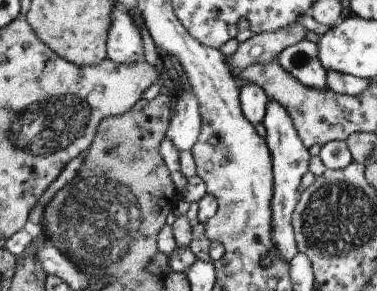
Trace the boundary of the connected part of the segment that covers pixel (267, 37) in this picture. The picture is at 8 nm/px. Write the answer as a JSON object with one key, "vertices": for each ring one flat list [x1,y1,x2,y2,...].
{"vertices":[[293,24,286,28,256,34,248,41,241,43,238,51,227,57,231,69,246,70,255,64,270,64,279,60,282,51,305,39,308,30,304,25]]}

